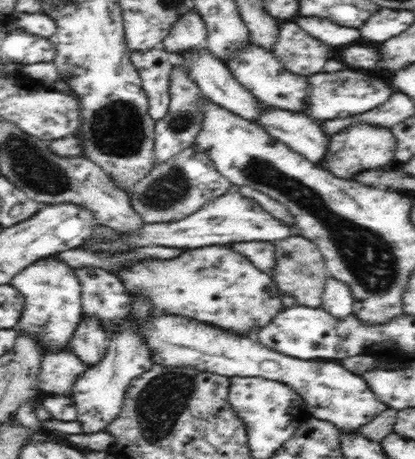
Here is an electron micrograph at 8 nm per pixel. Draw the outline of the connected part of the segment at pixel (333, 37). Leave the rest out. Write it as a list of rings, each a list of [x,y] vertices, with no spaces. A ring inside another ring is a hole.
[[[296,18],[298,26],[304,28],[310,36],[330,44],[330,46],[348,46],[360,40],[360,30],[356,28],[344,28],[340,24],[334,24],[330,20],[320,20],[320,18]]]

